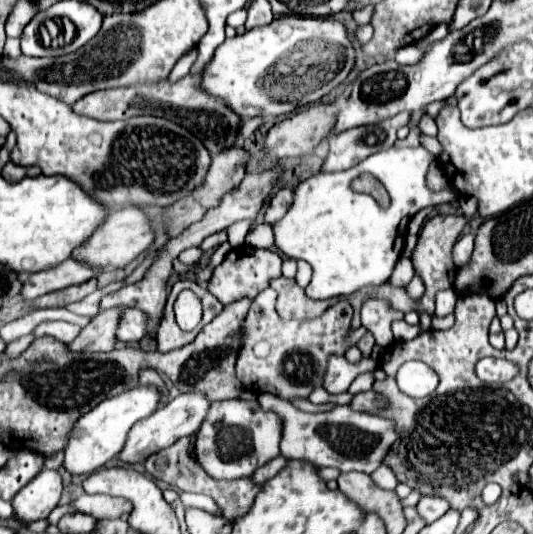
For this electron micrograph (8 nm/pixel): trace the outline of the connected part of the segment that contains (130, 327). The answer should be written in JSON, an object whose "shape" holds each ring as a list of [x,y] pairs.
{"shape":[[[122,308],[116,338],[122,342],[138,342],[146,336],[146,314],[136,308]]]}

